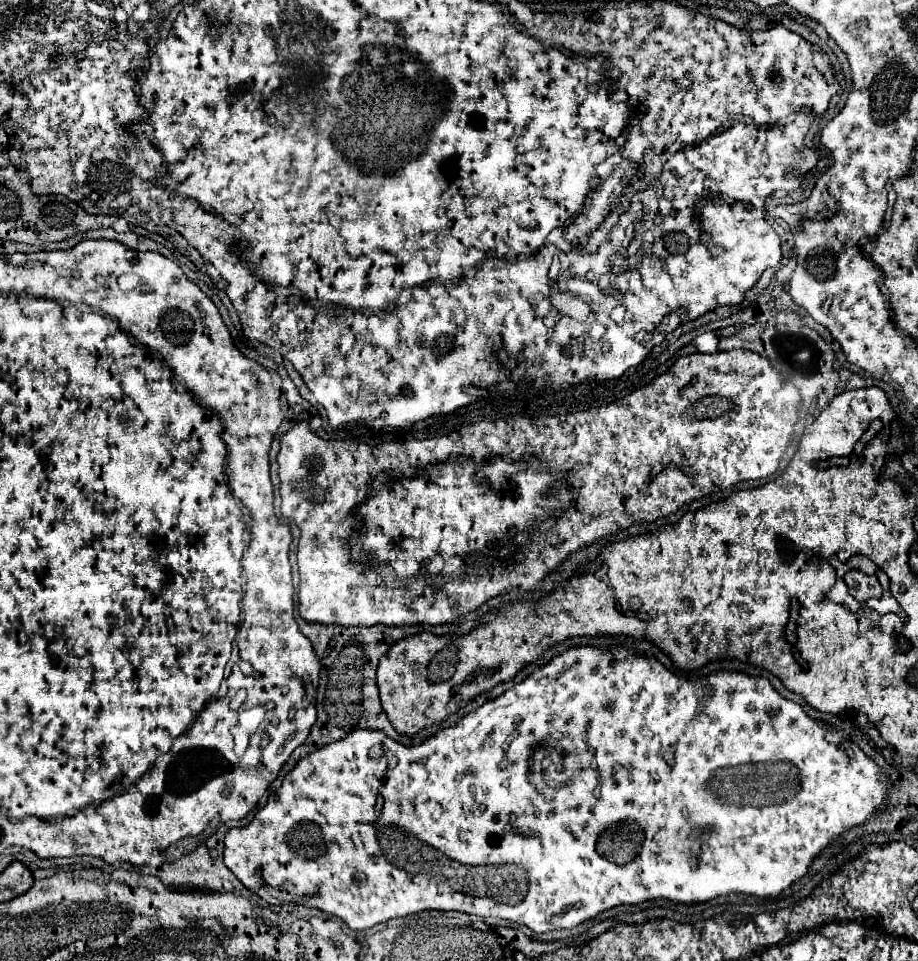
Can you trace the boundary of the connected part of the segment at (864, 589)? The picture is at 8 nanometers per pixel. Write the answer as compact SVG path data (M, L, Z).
M854 571L854 577L852 577L852 587L848 587L850 595L856 597L860 603L864 603L866 599L880 599L882 597L882 585L874 585L874 579L876 577L868 577L864 575L862 571Z

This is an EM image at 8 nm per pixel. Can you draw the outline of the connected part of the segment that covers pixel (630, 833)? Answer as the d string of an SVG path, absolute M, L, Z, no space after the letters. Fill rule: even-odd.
M624 645L570 647L500 697L486 701L474 713L464 715L458 725L442 727L438 733L426 737L420 743L420 753L406 753L414 747L418 745L402 745L384 731L356 729L348 737L324 745L300 759L298 765L286 773L282 787L270 795L262 813L258 811L250 825L226 833L226 867L246 889L262 897L268 905L296 903L314 907L344 919L354 931L364 931L376 923L418 911L436 910L508 919L524 923L534 933L548 933L556 929L574 929L618 905L638 905L652 899L668 899L674 905L696 905L730 893L776 897L786 887L800 881L808 873L812 861L834 839L864 825L874 815L888 813L886 797L896 787L896 781L850 741L842 729L808 717L800 703L784 699L766 677L728 669L714 671L708 677L682 677L668 671L656 657L635 653ZM704 685L710 685L714 693L706 695ZM816 727L824 729L824 733L816 733ZM314 827L322 835L324 853L314 853ZM420 841L436 847L444 857L420 853Z

